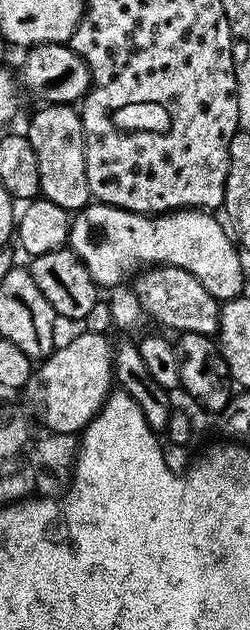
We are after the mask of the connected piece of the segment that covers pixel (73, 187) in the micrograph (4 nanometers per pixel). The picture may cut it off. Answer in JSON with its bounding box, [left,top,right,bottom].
[26,104,90,212]

